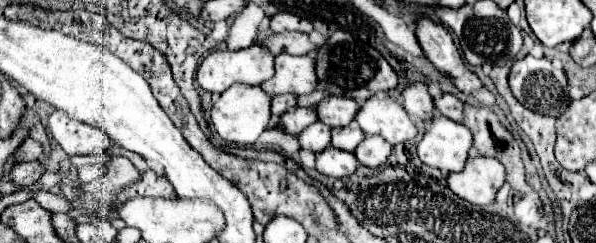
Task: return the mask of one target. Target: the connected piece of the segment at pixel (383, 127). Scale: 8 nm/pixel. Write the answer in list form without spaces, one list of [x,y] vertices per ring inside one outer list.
[[[376,94],[366,100],[356,114],[356,122],[366,134],[380,134],[390,144],[412,140],[418,134],[404,106],[386,94]]]

